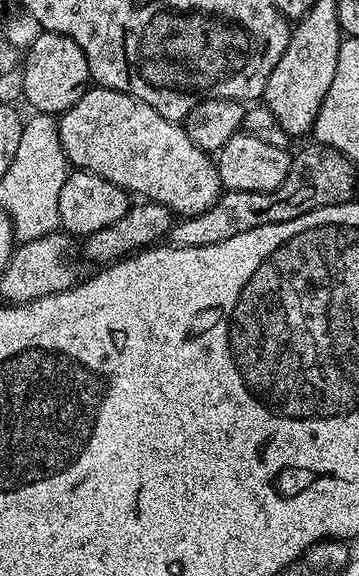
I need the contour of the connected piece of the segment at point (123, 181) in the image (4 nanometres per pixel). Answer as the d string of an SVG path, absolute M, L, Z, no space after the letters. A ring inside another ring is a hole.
M91 86L72 105L72 109L57 116L60 145L66 154L67 164L80 171L90 171L107 179L114 187L121 187L123 192L135 191L138 197L151 203L159 203L174 212L178 217L189 217L204 213L218 200L224 188L215 160L202 151L188 137L181 122L164 117L152 105L132 97L128 93L113 91L107 87Z

